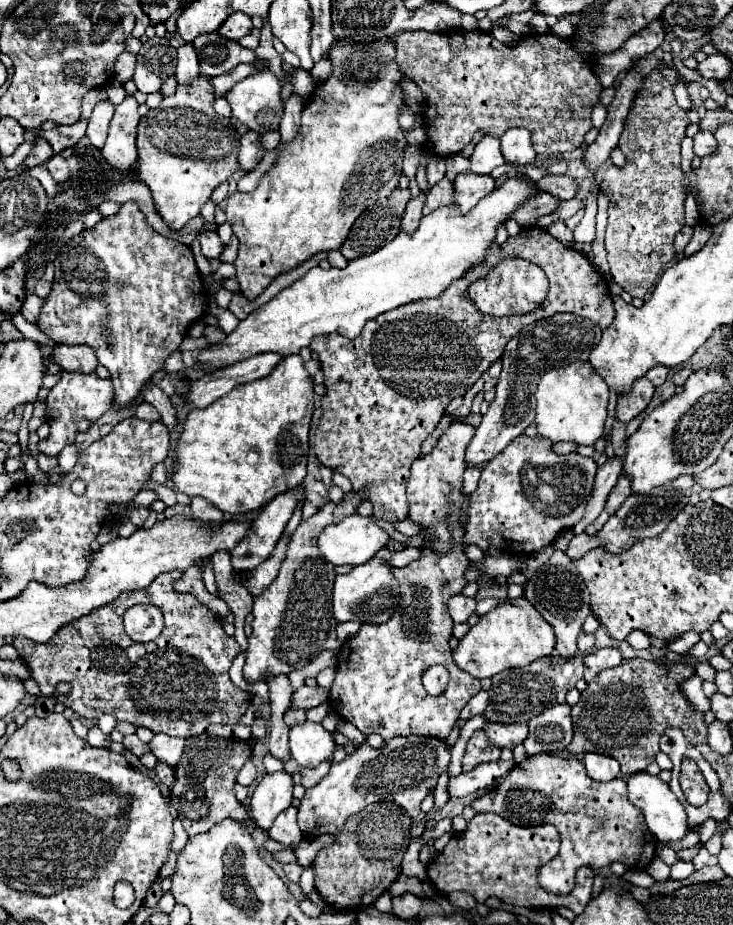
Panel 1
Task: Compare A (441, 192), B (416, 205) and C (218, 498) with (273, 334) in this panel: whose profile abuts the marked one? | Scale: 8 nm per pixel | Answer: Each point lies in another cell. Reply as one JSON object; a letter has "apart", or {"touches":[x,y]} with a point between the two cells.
{"A":{"touches":[438,208]},"B":{"touches":[415,229]},"C":{"touches":[289,355]}}

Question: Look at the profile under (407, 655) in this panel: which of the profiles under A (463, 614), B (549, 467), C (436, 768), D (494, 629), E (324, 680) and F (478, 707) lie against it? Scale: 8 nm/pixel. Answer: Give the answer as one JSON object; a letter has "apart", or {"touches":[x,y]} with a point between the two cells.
{"A":{"touches":[447,608]},"B":{"touches":[464,518]},"C":{"touches":[418,735]},"D":{"touches":[461,669]},"E":{"touches":[334,678]},"F":{"touches":[466,704]}}

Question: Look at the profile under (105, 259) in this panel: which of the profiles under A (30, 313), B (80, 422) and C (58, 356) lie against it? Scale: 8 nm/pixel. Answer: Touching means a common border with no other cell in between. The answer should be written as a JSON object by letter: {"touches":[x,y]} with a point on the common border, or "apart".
{"A":{"touches":[40,310]},"B":{"touches":[114,391]},"C":{"touches":[84,345]}}

